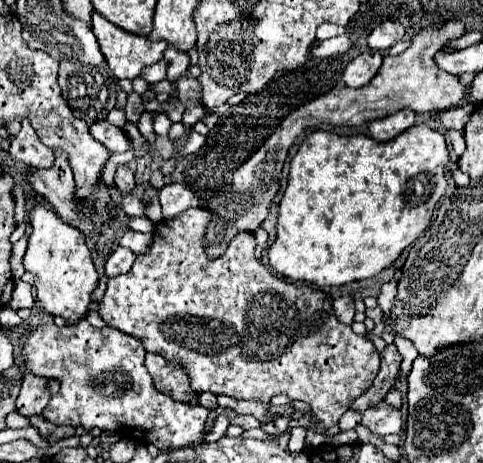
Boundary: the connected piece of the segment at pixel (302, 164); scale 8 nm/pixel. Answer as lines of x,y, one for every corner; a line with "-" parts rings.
414,125
408,131
404,131
402,135
398,135
396,139
386,141
386,143
374,141
366,135
344,137
344,135
336,135
336,133
330,133
330,131
310,133
304,139
304,143
300,145
298,153
294,155
294,159
290,163
290,179
288,179
288,187
284,191
284,197
280,201
280,211
278,211
276,239
266,251
268,253
268,263
286,279
314,283
318,287
334,287
334,285
344,285
344,283
350,283
350,281
362,281
362,279
378,275
382,269
390,267
398,259
398,255
428,227
438,199
448,189
448,167
450,167
450,155
448,155
448,149
446,149
446,141
438,131
430,129
428,125

